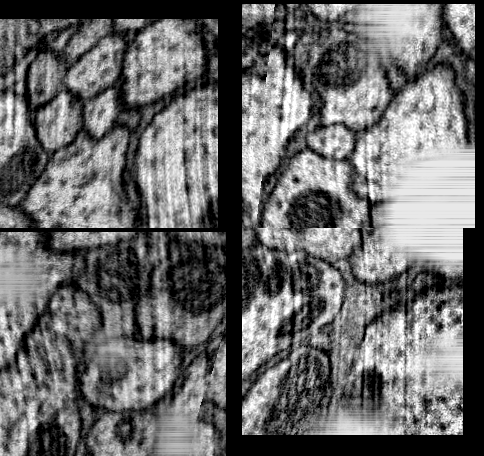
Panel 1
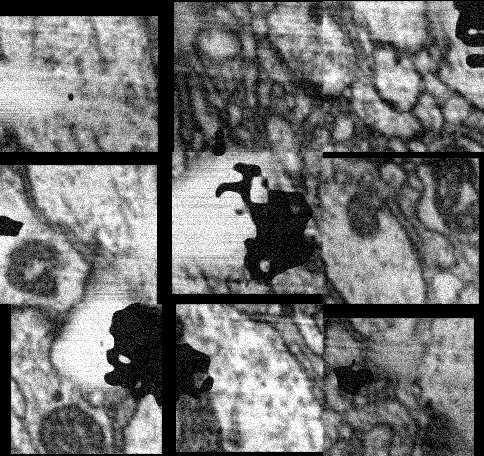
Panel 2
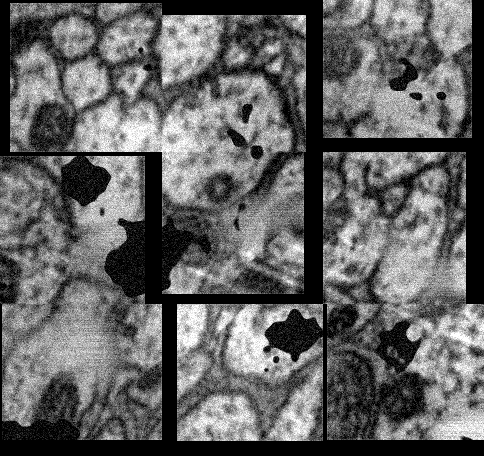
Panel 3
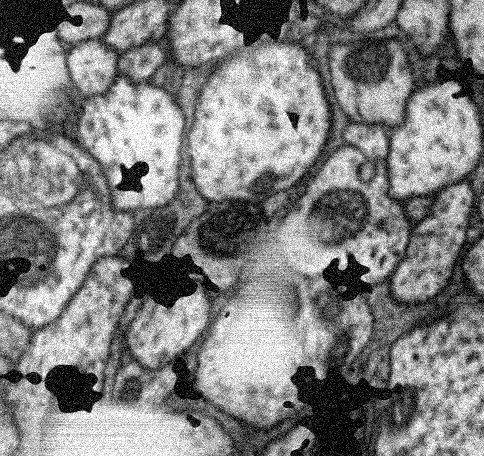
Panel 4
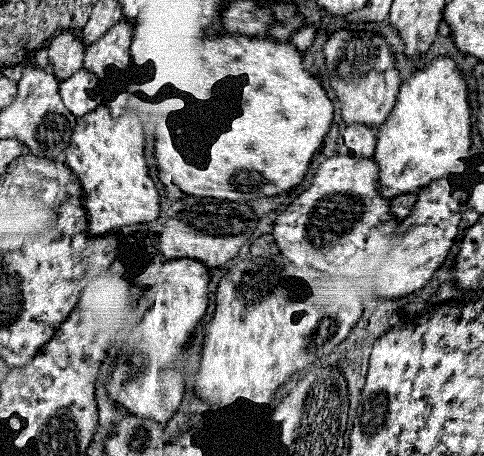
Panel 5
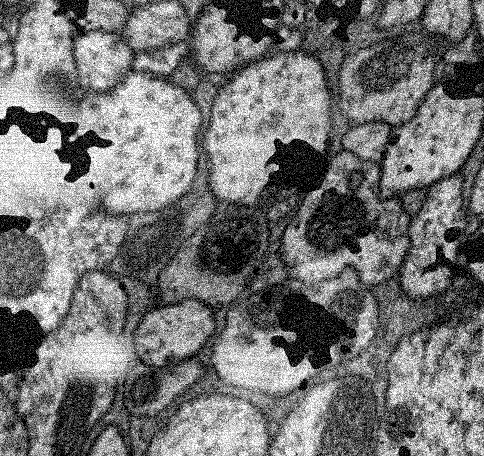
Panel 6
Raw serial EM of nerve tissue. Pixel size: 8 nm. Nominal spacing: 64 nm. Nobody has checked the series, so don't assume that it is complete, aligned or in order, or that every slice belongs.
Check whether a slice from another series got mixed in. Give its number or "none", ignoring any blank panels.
2

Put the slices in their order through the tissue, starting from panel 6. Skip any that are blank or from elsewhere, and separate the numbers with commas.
6, 4, 3, 5, 1

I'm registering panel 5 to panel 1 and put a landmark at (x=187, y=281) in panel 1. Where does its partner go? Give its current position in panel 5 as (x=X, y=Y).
(x=195, y=218)

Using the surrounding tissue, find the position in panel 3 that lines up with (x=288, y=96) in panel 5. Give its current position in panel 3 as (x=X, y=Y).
(x=255, y=125)

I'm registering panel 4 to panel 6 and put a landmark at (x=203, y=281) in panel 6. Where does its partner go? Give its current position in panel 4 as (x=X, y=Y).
(x=212, y=258)

